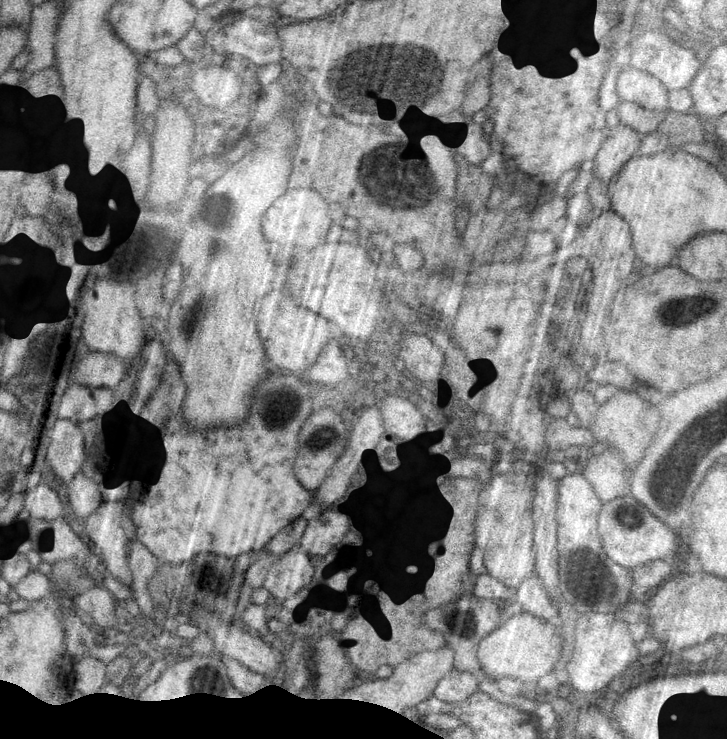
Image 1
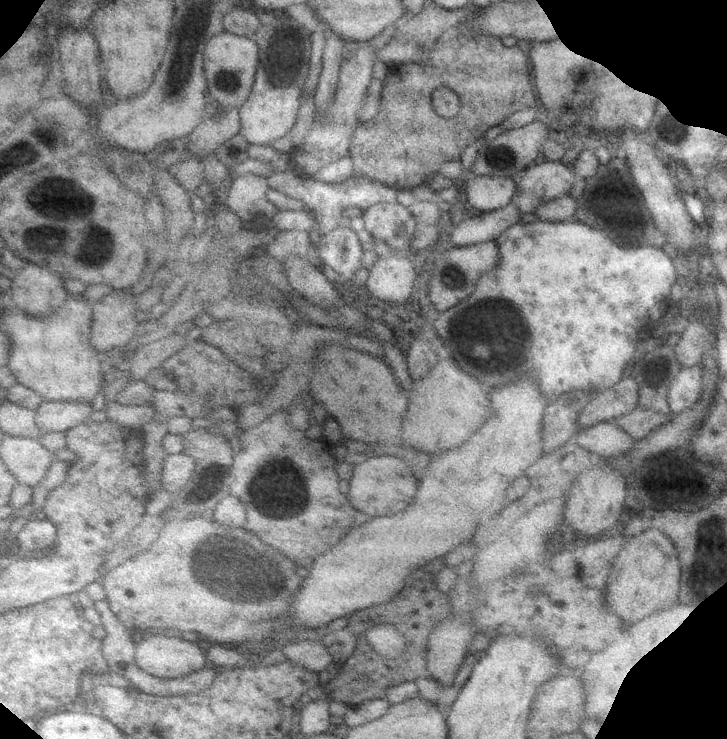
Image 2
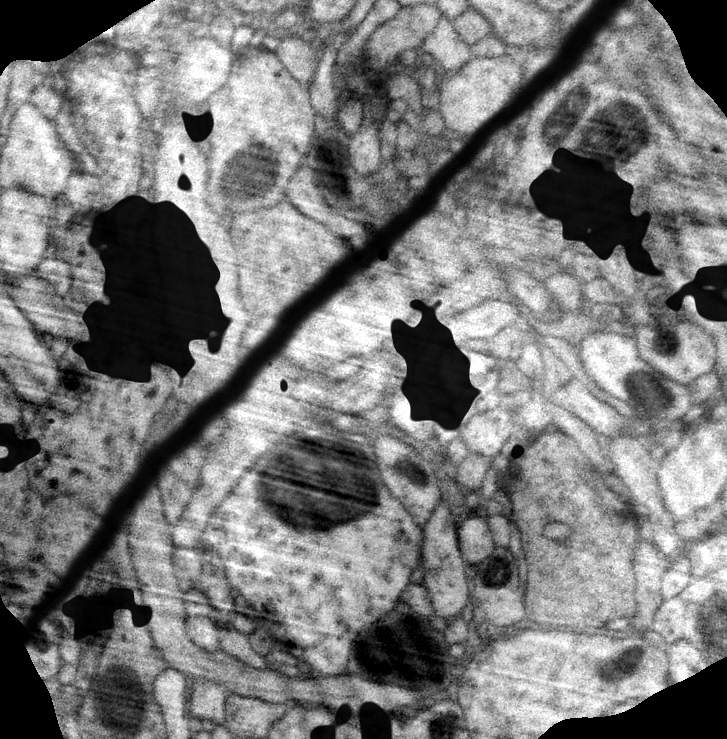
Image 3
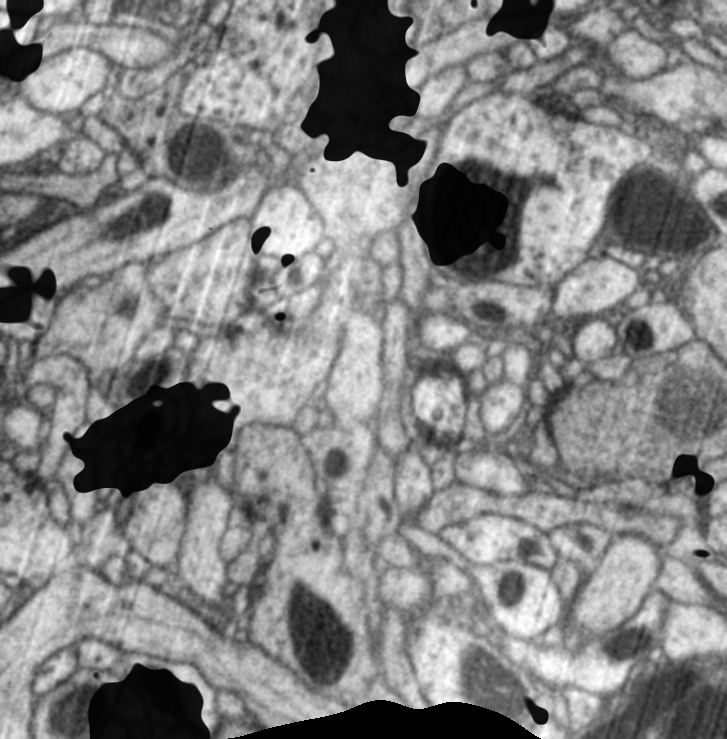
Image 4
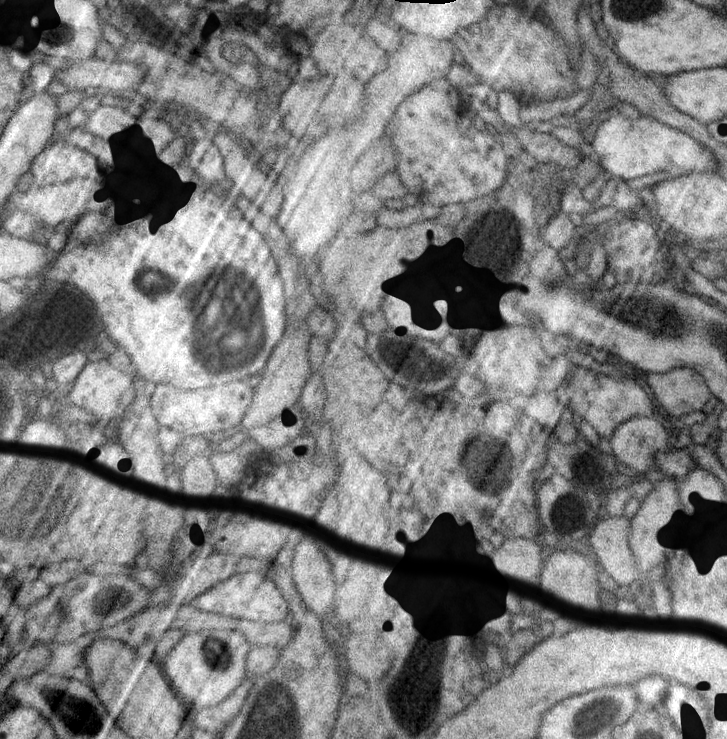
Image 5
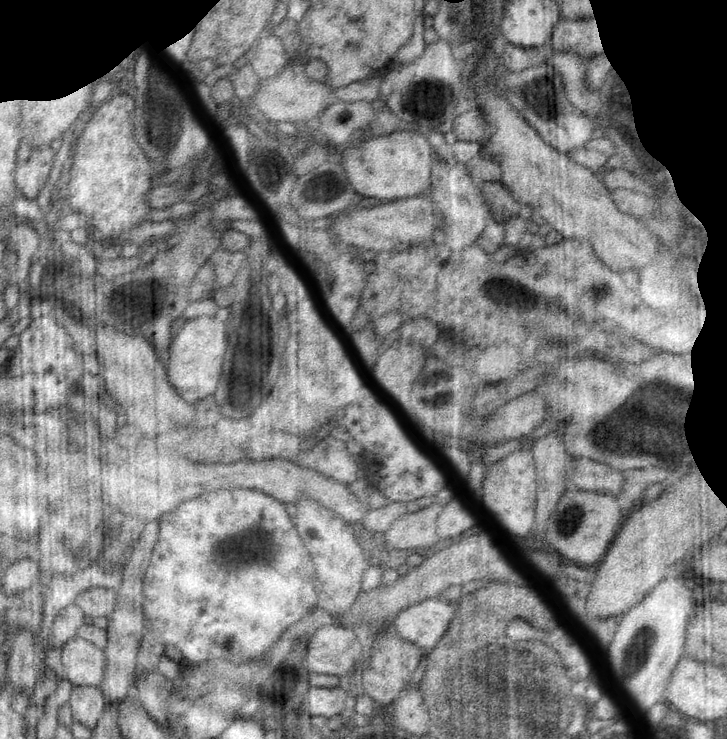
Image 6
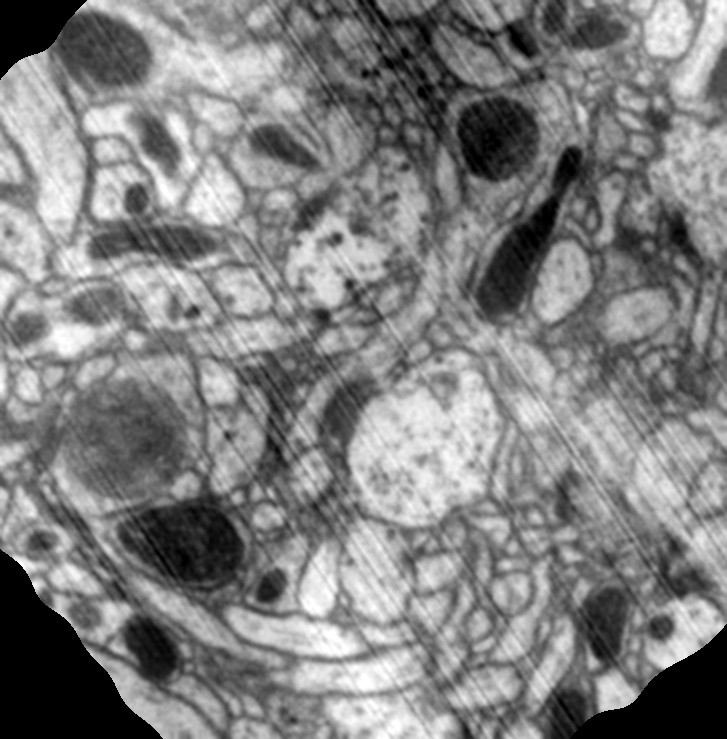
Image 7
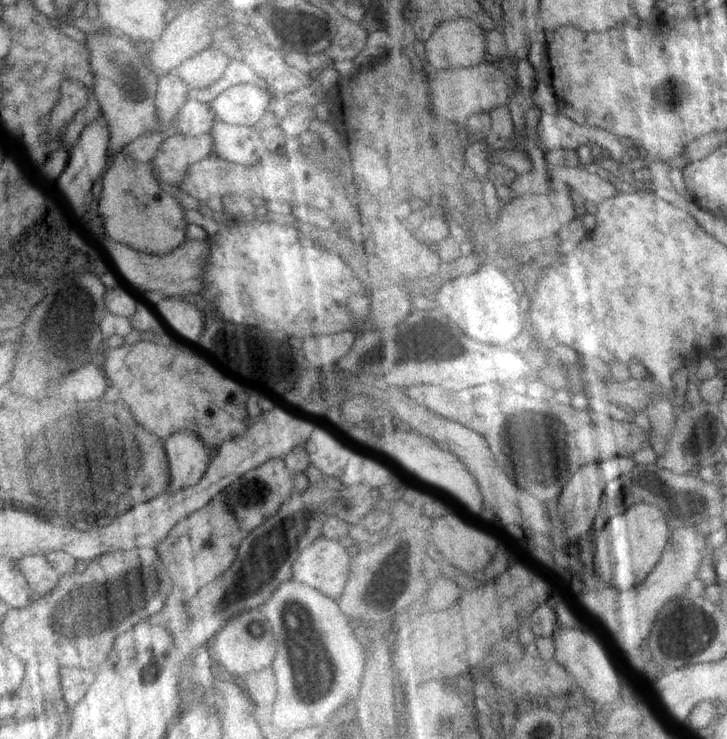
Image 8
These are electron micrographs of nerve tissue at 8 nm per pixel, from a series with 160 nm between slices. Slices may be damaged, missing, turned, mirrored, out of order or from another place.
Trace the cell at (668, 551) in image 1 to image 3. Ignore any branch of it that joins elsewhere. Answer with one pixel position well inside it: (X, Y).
(682, 350)

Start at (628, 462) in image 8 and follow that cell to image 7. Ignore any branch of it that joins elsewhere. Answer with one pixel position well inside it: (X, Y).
(480, 65)

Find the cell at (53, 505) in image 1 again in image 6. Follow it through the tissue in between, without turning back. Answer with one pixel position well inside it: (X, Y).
(88, 703)

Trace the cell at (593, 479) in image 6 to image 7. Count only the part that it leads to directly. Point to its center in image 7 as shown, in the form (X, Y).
(108, 150)

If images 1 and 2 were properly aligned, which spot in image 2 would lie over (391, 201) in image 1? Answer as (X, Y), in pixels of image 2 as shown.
(298, 459)

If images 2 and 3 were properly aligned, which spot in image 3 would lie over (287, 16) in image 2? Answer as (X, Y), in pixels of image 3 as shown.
(709, 432)

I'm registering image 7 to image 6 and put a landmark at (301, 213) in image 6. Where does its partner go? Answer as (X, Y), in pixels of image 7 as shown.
(524, 72)

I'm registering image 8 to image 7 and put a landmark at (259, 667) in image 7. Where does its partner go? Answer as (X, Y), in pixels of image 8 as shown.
(21, 199)

